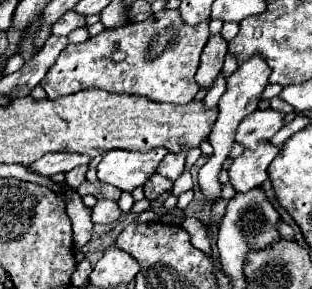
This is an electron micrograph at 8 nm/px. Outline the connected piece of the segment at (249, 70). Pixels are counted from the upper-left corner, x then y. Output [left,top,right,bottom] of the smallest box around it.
[199,54,271,200]

